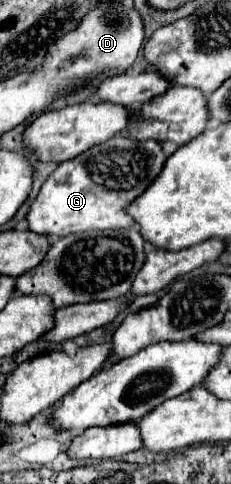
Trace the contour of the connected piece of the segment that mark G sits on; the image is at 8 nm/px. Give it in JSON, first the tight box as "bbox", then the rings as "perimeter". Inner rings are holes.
{"bbox":[26,136,166,238],"perimeter":[[[114,136],[108,142],[92,146],[80,156],[62,162],[42,184],[26,214],[28,230],[42,236],[62,238],[90,230],[128,228],[134,220],[124,212],[124,208],[148,188],[152,178],[160,174],[164,160],[166,156],[162,146],[154,140],[134,142],[130,138]],[[94,172],[100,172],[102,184],[94,182]]]}

